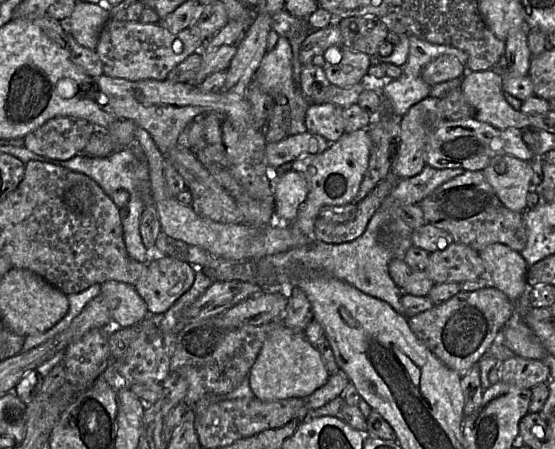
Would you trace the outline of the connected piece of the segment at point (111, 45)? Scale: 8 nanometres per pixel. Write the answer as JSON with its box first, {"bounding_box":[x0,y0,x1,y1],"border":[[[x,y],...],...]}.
{"bounding_box":[96,18,208,81],"border":[[[110,18],[103,27],[96,52],[103,66],[103,74],[112,78],[122,78],[129,81],[165,80],[170,71],[192,53],[199,51],[208,39],[201,39],[190,28],[177,34],[172,34],[159,23],[141,23],[140,21],[119,21]]]}

